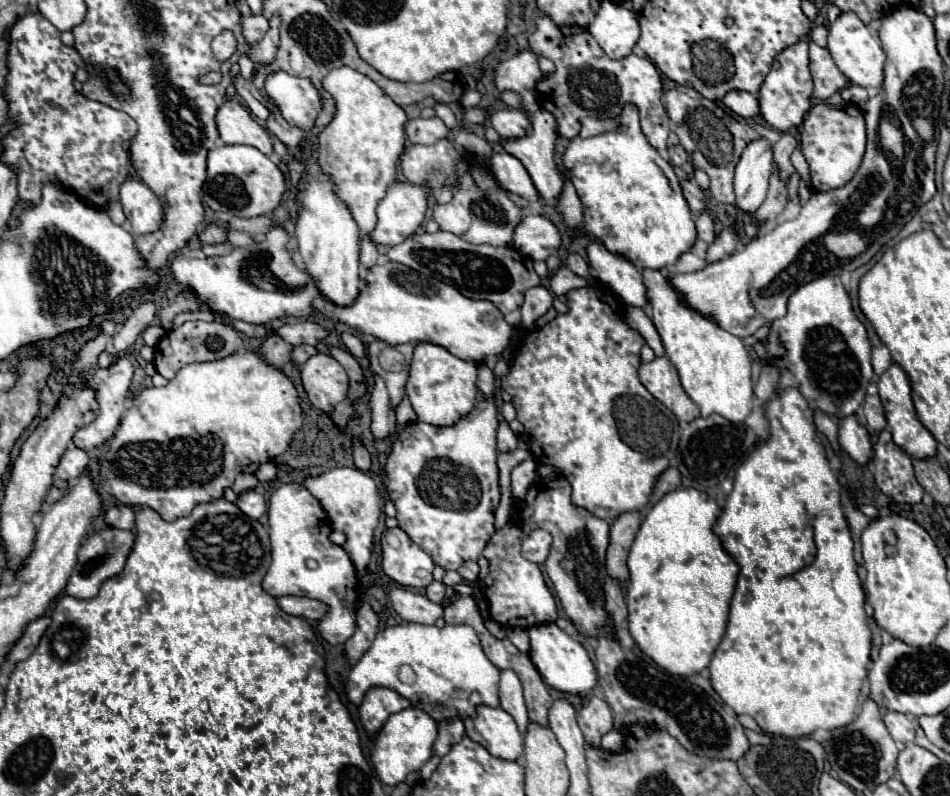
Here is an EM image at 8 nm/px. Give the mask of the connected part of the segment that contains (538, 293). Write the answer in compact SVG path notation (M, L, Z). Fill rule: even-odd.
M538 285L538 287L532 287L526 291L526 299L524 299L524 305L522 305L522 323L524 327L528 329L534 329L534 323L546 315L546 311L552 307L552 293Z

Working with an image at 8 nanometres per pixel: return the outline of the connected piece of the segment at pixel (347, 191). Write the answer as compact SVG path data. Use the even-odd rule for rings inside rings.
M350 67L332 69L322 85L336 99L336 115L318 137L320 165L332 175L338 197L346 201L360 227L360 261L364 267L372 267L378 261L378 251L368 239L368 233L376 225L378 201L384 199L388 185L396 181L398 159L404 153L406 143L404 125L408 117L372 79Z

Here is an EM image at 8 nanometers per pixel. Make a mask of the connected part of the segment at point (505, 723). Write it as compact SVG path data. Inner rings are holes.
M480 705L478 715L474 719L466 719L464 727L466 737L480 743L490 755L498 759L516 761L522 755L522 735L514 719L504 709Z

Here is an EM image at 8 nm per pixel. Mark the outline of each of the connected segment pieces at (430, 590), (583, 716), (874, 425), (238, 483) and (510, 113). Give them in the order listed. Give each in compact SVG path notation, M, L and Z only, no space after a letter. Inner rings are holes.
M432 581L432 583L426 587L426 597L428 597L432 603L442 605L444 599L446 599L446 587L444 587L444 583Z
M590 697L588 701L584 701L584 709L578 713L578 727L586 743L598 747L602 735L614 729L608 705L598 697Z
M868 395L864 399L864 415L866 415L866 429L870 435L876 435L886 429L886 417L884 417L884 407L880 403L878 395Z
M240 473L240 475L236 477L232 489L234 489L234 493L244 493L244 491L248 491L248 489L254 489L256 483L258 483L258 481L256 481L256 477L254 477L252 473Z
M520 109L494 111L494 113L490 115L490 121L492 121L492 127L498 131L498 135L500 135L502 139L516 137L516 127L518 126L523 129L527 129L530 126L526 113L520 111Z

